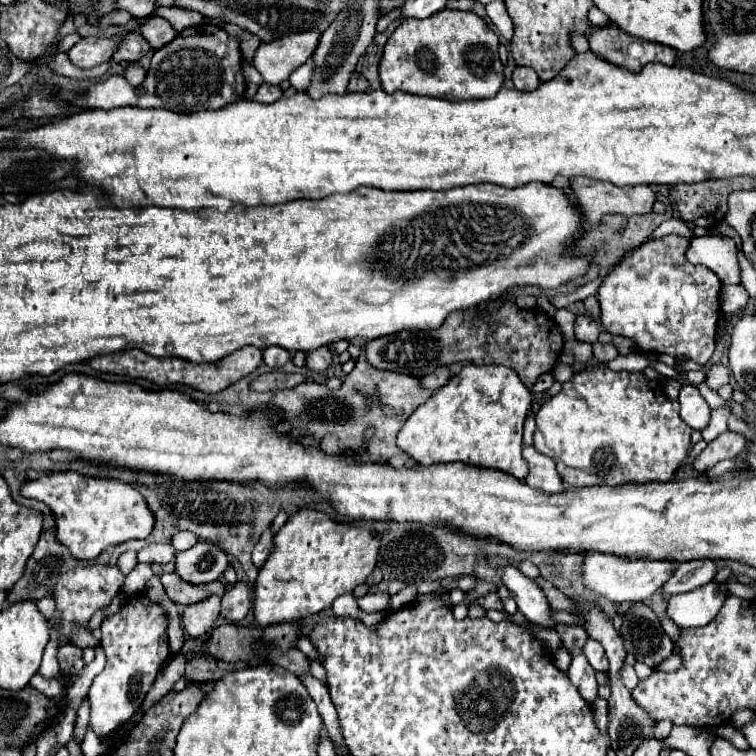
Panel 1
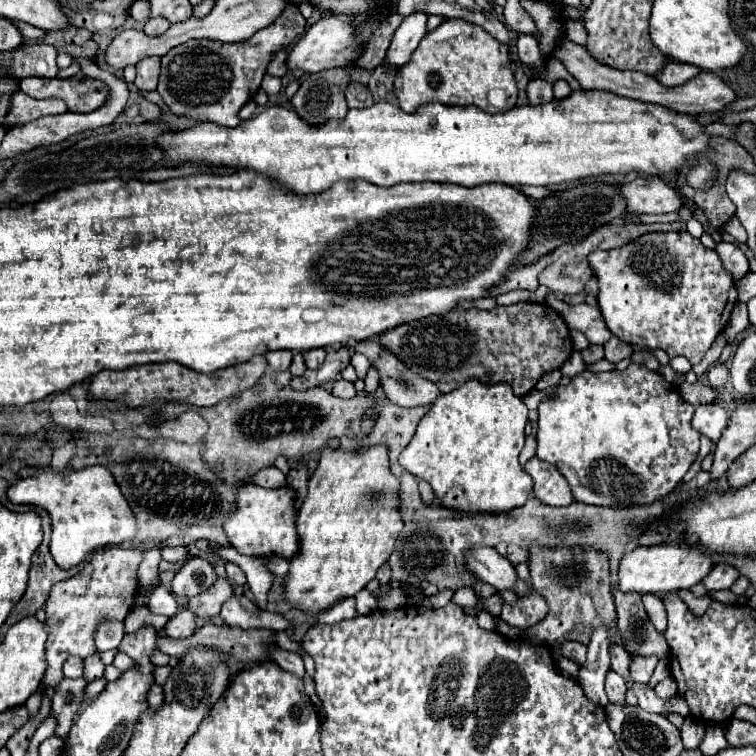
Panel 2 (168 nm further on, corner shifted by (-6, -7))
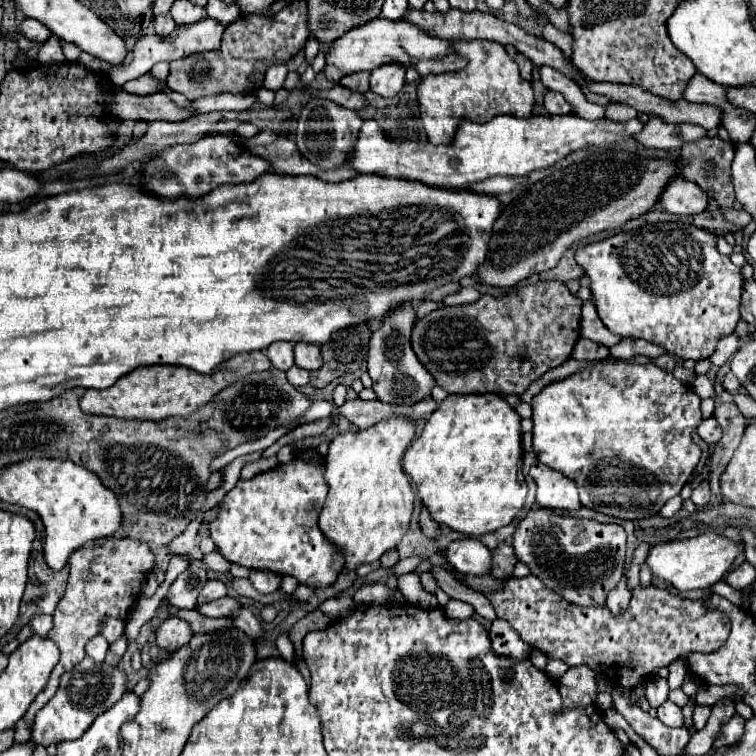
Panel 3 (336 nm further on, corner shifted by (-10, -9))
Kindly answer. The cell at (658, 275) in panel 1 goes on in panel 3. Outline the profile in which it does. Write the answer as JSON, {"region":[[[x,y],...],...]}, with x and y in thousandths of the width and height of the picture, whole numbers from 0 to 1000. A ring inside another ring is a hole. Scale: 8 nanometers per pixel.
{"region":[[[854,296],[841,304],[820,307],[796,320],[770,323],[762,331],[762,347],[780,368],[786,402],[802,434],[817,444],[849,447],[870,455],[889,471],[915,474],[921,479],[939,474],[950,450],[968,442],[979,421],[979,354],[947,331],[942,307],[915,296]]]}

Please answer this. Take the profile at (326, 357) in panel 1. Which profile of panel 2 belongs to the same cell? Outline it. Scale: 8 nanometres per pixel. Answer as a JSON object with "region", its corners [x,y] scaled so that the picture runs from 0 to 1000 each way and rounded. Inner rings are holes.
{"region":[[[413,460],[410,466],[402,466],[399,471],[402,471],[405,484],[407,484],[410,489],[418,489],[418,487],[421,487],[421,484],[429,479],[431,466],[429,466],[429,460]]]}

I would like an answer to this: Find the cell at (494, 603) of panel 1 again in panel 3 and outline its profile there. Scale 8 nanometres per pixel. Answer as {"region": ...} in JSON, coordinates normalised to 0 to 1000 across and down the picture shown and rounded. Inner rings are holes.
{"region":[[[696,762],[696,765],[672,765],[669,778],[656,786],[643,786],[656,804],[659,817],[675,823],[675,828],[688,839],[693,849],[701,854],[717,860],[728,870],[741,870],[751,881],[767,881],[778,878],[783,886],[791,892],[799,889],[810,897],[817,897],[817,905],[828,910],[839,910],[841,905],[849,905],[860,897],[860,892],[876,881],[884,881],[886,876],[897,873],[899,868],[910,868],[913,862],[944,862],[960,849],[963,836],[966,836],[966,820],[955,810],[942,810],[929,802],[929,794],[905,794],[897,788],[889,788],[884,780],[870,778],[870,775],[857,775],[857,778],[841,778],[833,794],[833,802],[823,817],[807,815],[807,810],[799,802],[751,802],[743,796],[735,786],[722,780],[717,770],[709,762]]]}

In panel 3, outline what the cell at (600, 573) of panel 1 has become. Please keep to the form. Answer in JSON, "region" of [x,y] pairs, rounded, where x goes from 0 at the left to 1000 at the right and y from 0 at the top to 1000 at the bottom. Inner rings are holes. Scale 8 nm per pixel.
{"region":[[[931,706],[931,709],[921,709],[910,714],[889,714],[889,717],[865,720],[860,722],[852,746],[860,751],[862,765],[868,770],[886,772],[899,783],[923,780],[923,778],[934,780],[950,767],[955,767],[955,762],[968,751],[979,730],[981,725],[963,712],[950,709],[950,706]]]}

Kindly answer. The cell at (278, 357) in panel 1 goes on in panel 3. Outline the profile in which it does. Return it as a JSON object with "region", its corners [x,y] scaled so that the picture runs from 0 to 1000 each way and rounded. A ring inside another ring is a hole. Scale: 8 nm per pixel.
{"region":[[[362,452],[357,455],[357,460],[352,463],[352,471],[357,474],[360,484],[368,489],[384,489],[384,484],[389,484],[389,460],[381,452]]]}

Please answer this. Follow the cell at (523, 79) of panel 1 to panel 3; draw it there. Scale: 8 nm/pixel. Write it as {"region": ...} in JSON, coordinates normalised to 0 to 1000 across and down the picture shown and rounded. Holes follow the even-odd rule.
{"region":[[[725,119],[720,127],[720,143],[725,146],[725,151],[754,151],[757,140],[743,130],[743,124]]]}

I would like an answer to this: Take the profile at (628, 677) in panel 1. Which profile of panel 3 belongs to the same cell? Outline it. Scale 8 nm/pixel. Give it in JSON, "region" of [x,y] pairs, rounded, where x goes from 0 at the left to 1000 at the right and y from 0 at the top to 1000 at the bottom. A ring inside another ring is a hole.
{"region":[[[881,926],[878,931],[873,931],[873,934],[868,937],[868,947],[870,947],[870,952],[873,952],[876,958],[881,958],[881,960],[892,960],[892,963],[905,960],[899,934],[894,934],[894,931],[886,929],[886,926]]]}

